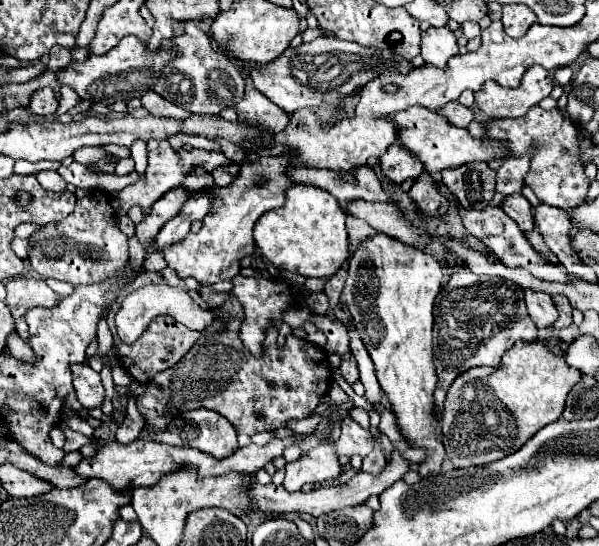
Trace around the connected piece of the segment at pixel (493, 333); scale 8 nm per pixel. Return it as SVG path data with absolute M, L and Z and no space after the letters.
M470 271L454 273L436 299L436 323L434 323L434 365L438 375L438 387L434 389L436 417L442 419L444 397L452 381L470 367L490 365L498 367L506 349L518 339L538 339L538 329L532 323L526 305L524 291L514 281L500 277L480 277Z

